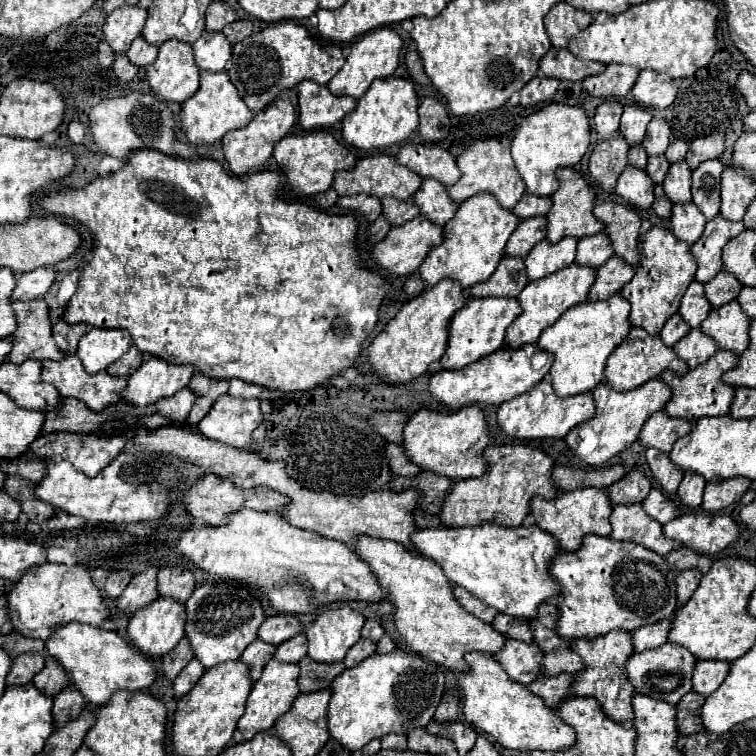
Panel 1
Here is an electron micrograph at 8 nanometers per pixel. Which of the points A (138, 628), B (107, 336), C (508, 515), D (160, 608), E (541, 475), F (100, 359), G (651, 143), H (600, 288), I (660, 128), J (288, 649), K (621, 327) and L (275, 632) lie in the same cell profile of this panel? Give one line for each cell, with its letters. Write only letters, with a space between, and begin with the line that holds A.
A D
B F
C E
G I
H
J
K
L

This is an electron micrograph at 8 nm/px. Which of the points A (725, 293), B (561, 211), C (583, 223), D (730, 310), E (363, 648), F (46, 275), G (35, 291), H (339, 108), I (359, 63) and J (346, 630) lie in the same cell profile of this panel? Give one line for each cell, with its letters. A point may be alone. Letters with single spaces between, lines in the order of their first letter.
A
B C
D
E
F G
H
I
J

